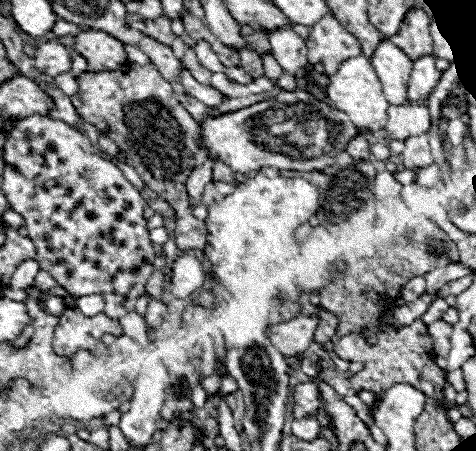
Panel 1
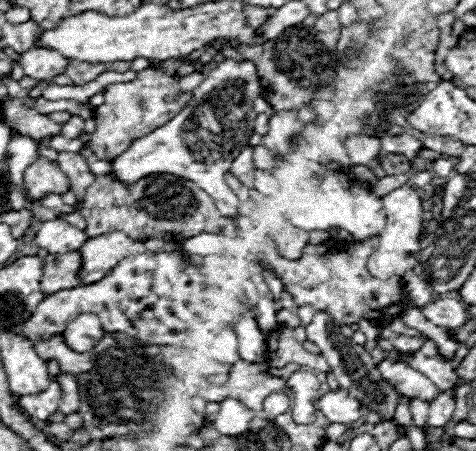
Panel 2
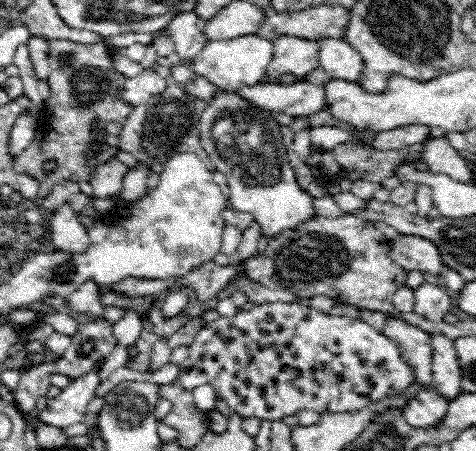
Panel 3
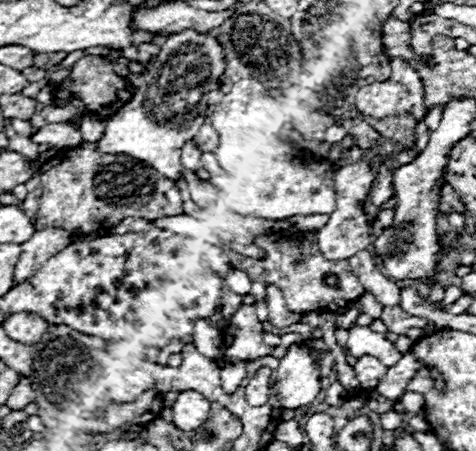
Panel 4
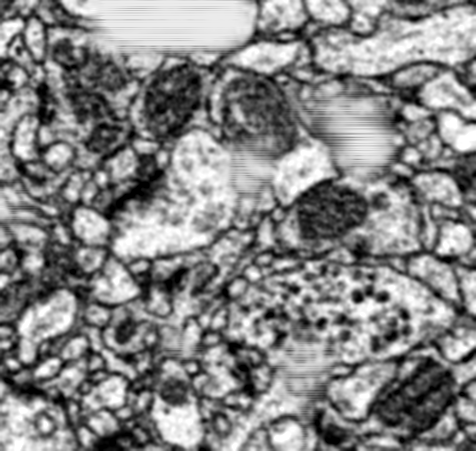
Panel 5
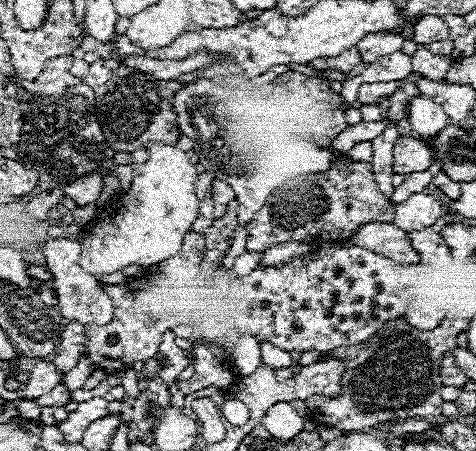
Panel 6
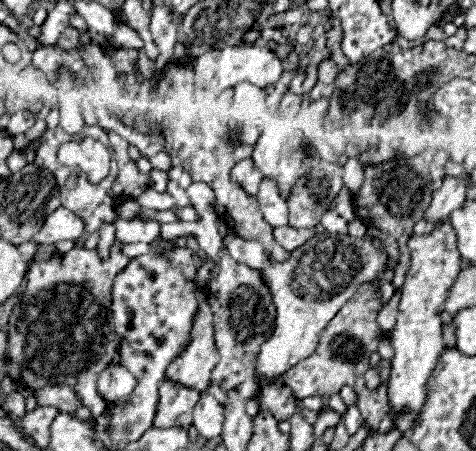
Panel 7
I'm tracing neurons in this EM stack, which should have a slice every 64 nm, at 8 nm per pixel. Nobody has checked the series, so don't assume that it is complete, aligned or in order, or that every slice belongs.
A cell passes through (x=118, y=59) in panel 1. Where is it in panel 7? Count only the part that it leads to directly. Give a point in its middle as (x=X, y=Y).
(x=268, y=445)

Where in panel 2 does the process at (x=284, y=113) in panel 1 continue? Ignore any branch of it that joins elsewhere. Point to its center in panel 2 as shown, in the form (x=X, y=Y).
(x=198, y=144)

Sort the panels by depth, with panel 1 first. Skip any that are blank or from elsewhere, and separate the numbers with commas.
1, 3, 5, 4, 6, 2, 7

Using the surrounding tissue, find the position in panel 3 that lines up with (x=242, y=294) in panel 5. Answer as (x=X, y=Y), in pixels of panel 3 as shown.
(x=211, y=327)

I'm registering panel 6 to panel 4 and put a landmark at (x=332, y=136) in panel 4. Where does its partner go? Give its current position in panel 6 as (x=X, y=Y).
(x=69, y=202)

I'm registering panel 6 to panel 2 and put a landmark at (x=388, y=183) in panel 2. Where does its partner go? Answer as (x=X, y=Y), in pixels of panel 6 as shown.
(x=71, y=233)

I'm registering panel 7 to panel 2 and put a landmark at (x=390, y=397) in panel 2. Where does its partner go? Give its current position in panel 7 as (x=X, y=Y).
(x=74, y=69)

